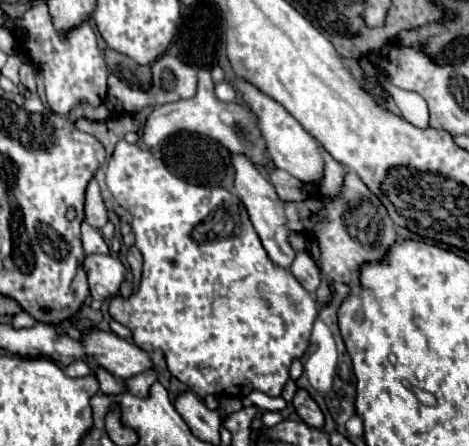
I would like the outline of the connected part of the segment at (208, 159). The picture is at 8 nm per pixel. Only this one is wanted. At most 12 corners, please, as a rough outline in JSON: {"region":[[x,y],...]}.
{"region":[[172,134],[162,158],[190,184],[234,184],[230,150],[208,136]]}

